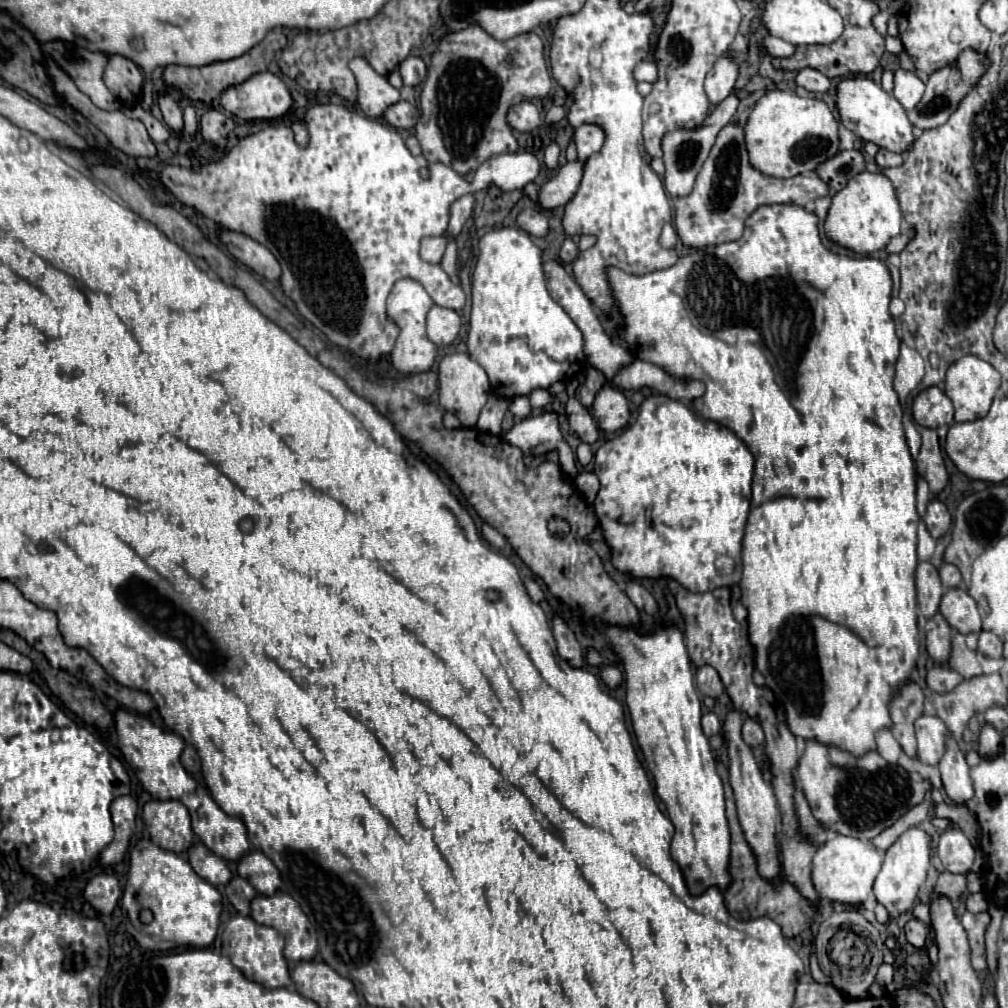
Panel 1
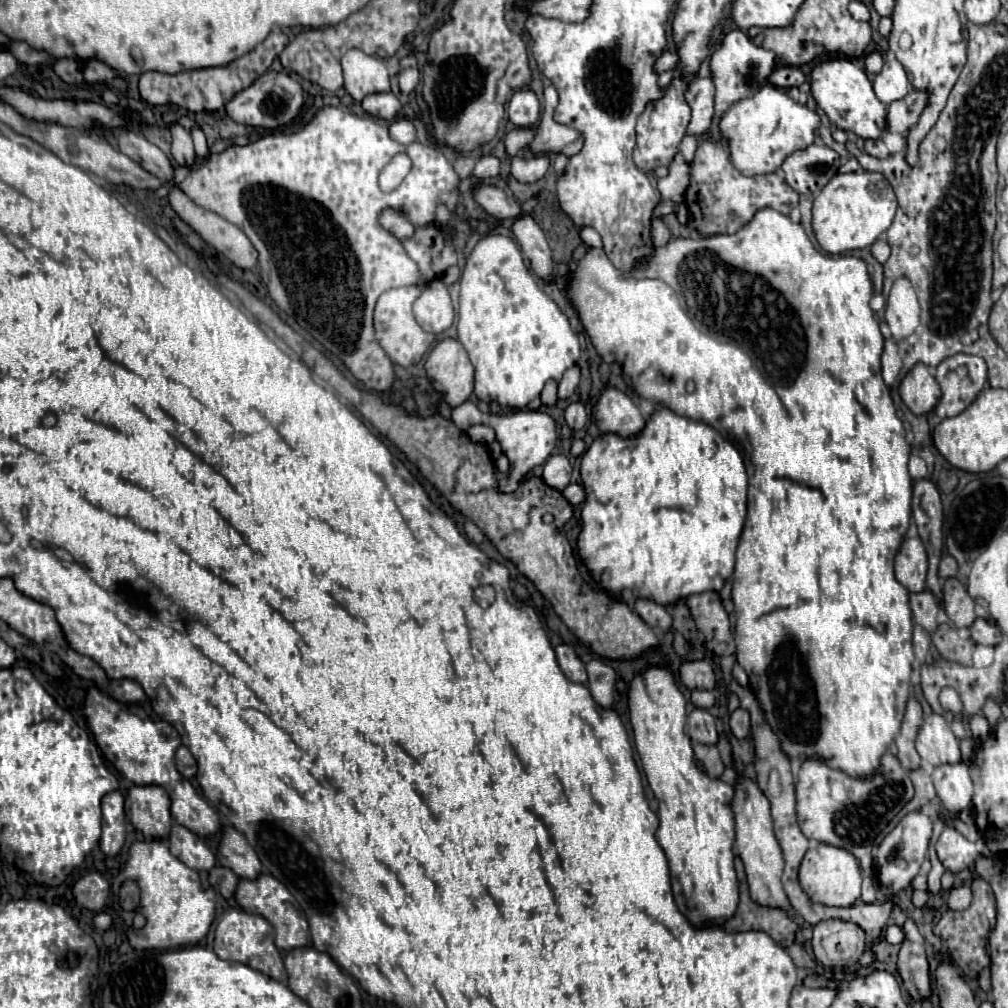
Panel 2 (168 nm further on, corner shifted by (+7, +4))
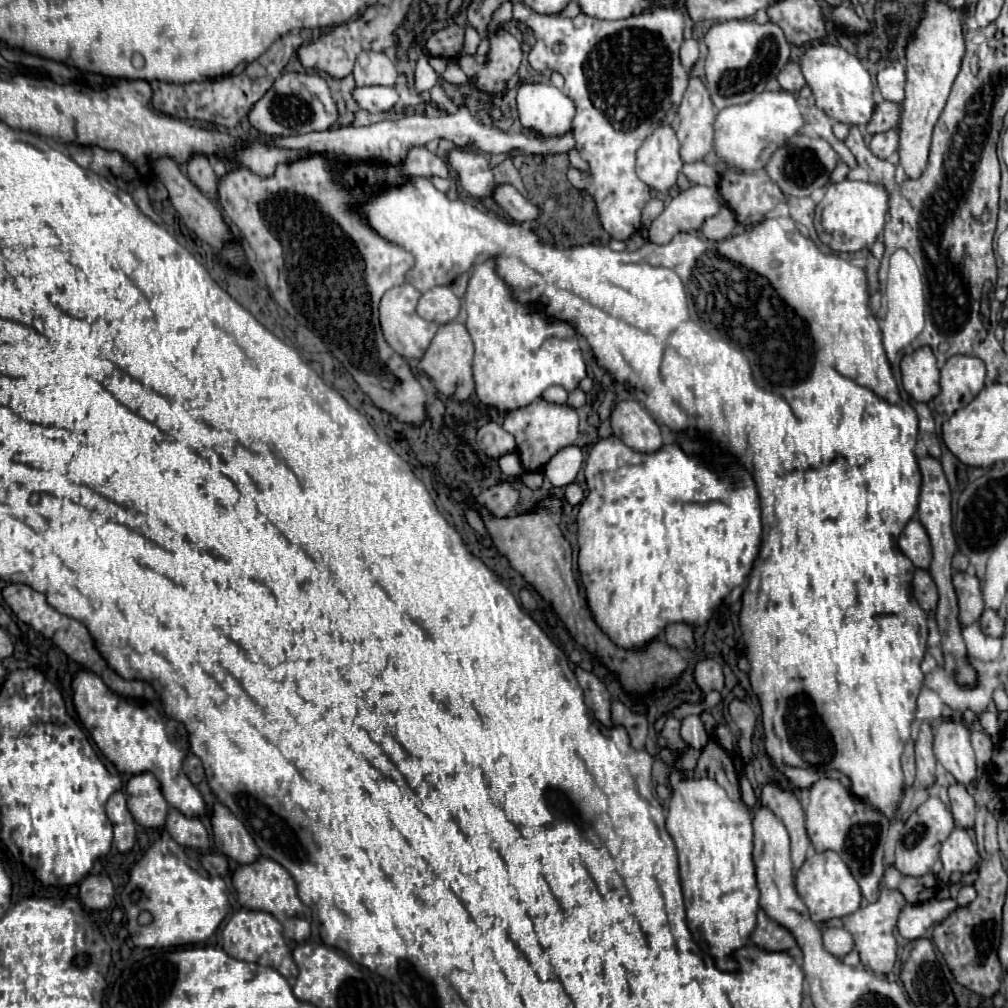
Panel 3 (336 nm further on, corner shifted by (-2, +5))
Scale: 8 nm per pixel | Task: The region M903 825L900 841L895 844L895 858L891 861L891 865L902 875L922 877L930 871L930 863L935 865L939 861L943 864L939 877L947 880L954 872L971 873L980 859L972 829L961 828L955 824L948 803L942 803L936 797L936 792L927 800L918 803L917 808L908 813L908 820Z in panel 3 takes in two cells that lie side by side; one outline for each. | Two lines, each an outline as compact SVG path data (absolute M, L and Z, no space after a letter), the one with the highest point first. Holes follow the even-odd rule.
M936 792L921 803L915 810L908 813L908 820L903 823L900 841L895 844L895 858L892 859L891 865L895 867L902 875L922 877L930 871L930 863L935 865L939 861L939 852L942 842L949 837L949 833L955 829L956 824L953 819L948 803L940 801L936 797Z
M956 825L940 848L939 863L943 864L943 868L939 877L947 880L954 872L969 874L979 859L979 850L972 829Z

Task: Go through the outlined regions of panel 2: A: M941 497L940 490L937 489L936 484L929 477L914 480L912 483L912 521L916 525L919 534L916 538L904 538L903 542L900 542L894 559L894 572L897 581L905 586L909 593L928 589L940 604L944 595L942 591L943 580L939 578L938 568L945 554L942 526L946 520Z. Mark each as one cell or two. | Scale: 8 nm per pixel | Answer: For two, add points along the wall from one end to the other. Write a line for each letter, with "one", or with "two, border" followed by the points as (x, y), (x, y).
A: two, border (918, 536), (927, 555), (925, 576), (927, 588)

